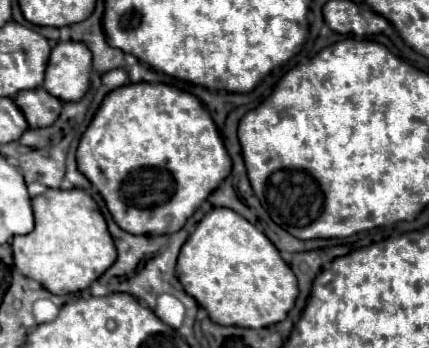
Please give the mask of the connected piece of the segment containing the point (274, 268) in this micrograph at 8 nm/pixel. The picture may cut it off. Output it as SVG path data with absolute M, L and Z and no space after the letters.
M212 208L200 220L200 224L180 250L176 276L182 282L186 294L196 298L196 302L208 312L210 320L222 326L244 326L244 328L272 326L288 316L298 296L296 276L290 270L290 266L280 258L280 252L274 248L274 244L254 224L250 224L246 218L242 218L230 208Z

